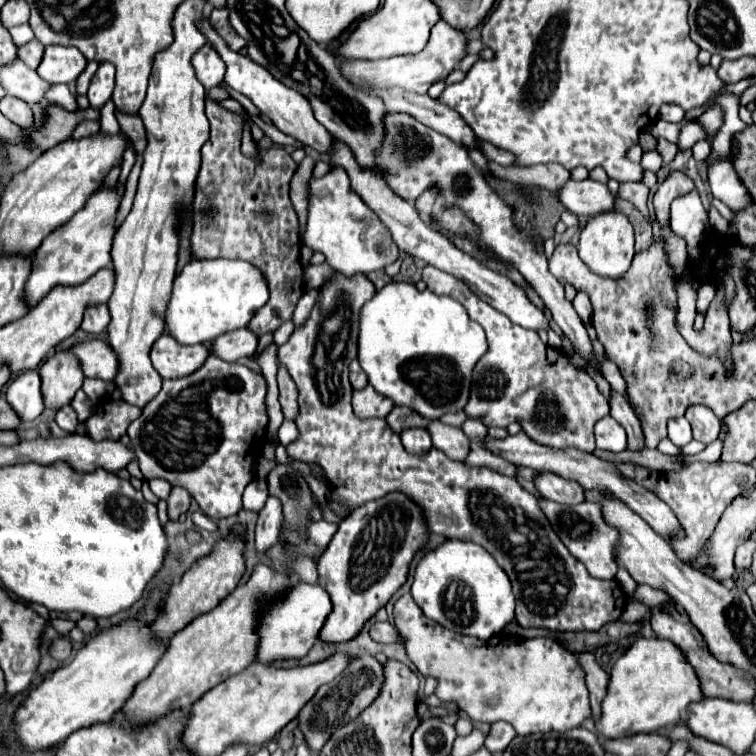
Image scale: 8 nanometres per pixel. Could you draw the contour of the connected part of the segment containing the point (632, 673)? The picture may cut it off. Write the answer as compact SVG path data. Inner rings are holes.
M639 638L613 664L609 690L597 730L603 738L623 738L641 732L659 732L675 726L689 702L699 702L703 692L685 654L671 640ZM633 730L633 732L631 732Z

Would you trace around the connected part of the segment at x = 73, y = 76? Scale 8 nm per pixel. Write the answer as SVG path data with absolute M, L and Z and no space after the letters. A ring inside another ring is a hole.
M47 46L43 52L43 60L37 68L37 74L47 84L69 84L77 80L87 60L81 56L77 48L65 46Z

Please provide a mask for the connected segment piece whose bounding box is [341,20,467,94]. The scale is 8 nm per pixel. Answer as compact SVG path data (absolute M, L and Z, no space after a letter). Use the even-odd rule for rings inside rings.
M439 20L431 30L431 38L427 46L419 54L393 56L385 60L349 60L341 64L341 74L363 90L369 90L369 86L375 88L399 86L415 94L425 94L431 88L431 84L435 84L437 80L445 80L455 70L455 64L459 64L465 56L467 56L467 34Z

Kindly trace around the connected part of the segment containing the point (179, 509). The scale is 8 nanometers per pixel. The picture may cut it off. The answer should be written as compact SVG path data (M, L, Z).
M175 486L171 490L171 496L167 498L167 516L169 516L169 520L177 520L181 514L185 514L187 508L189 508L189 502L191 502L189 492Z

